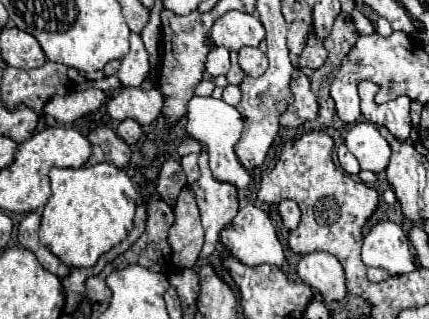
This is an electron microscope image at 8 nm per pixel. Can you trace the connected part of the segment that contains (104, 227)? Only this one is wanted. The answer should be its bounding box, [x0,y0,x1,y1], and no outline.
[39,163,137,267]

